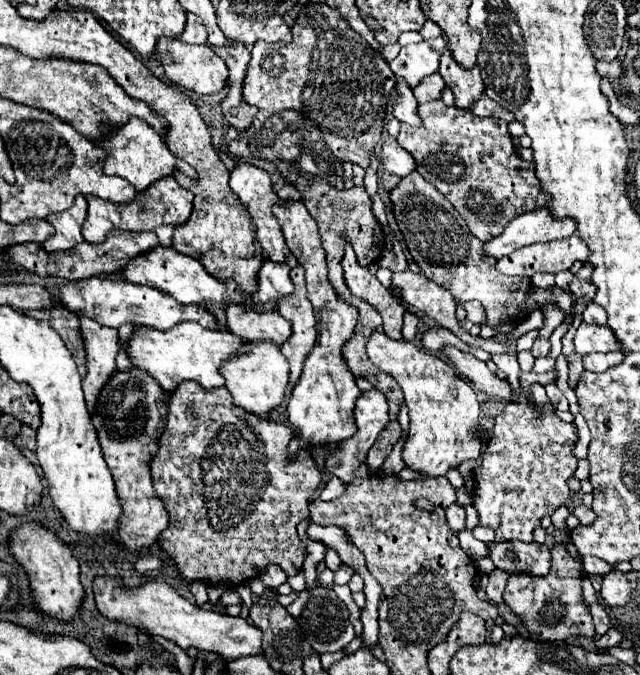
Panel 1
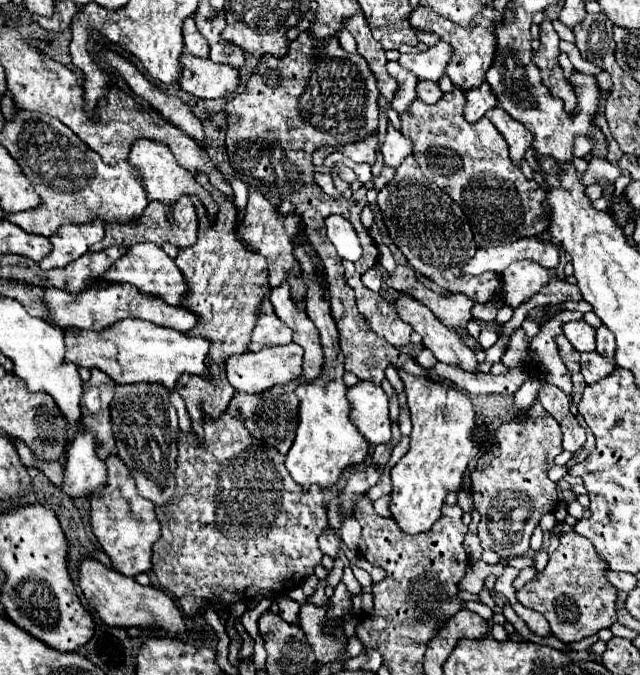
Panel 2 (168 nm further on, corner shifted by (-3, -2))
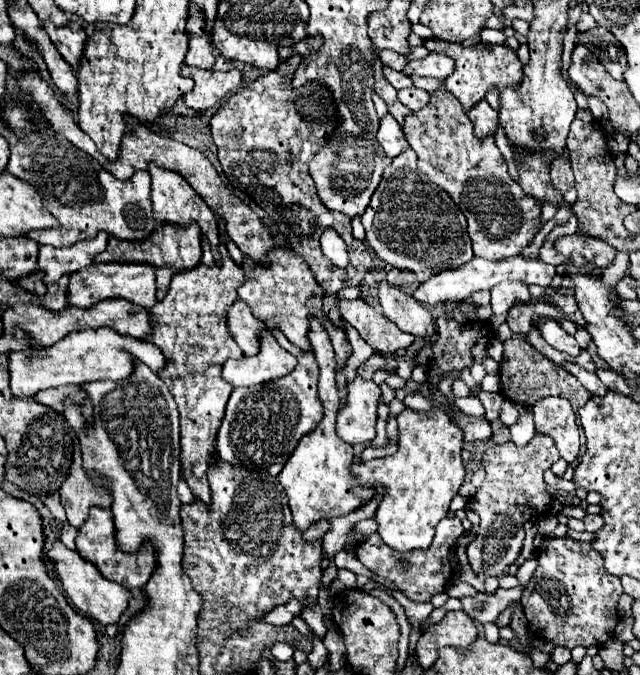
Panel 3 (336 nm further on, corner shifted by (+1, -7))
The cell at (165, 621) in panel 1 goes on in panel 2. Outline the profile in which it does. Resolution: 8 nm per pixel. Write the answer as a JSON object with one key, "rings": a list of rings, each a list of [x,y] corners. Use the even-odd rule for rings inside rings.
{"rings":[[[95,559],[79,561],[77,585],[81,587],[89,607],[109,627],[123,627],[125,629],[125,627],[157,625],[165,633],[171,633],[171,635],[177,635],[177,633],[185,631],[185,625],[181,621],[181,611],[179,611],[179,607],[173,603],[173,599],[167,593],[163,593],[161,589],[155,589],[151,585],[143,587],[135,579],[117,573],[117,571],[105,567],[103,563],[95,561]]]}

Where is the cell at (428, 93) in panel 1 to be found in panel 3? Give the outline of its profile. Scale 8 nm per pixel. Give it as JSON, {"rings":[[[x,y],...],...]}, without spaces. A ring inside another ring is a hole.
{"rings":[[[415,86],[399,90],[399,100],[401,100],[405,106],[409,106],[413,112],[421,110],[423,106],[427,106],[427,104],[429,104],[429,96],[431,96],[429,92],[419,90],[419,88],[415,88]]]}

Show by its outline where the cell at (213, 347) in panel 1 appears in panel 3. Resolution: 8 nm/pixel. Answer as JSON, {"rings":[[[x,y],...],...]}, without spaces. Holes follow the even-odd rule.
{"rings":[[[97,328],[89,332],[71,332],[63,340],[59,340],[53,346],[41,348],[39,352],[33,352],[29,358],[25,352],[11,352],[9,354],[9,374],[11,374],[11,392],[13,396],[35,396],[39,390],[45,388],[57,388],[63,384],[89,384],[95,380],[127,380],[135,372],[135,362],[147,364],[155,374],[165,368],[165,356],[155,344],[147,344],[147,340],[133,340],[133,336],[121,336],[119,332],[113,332],[113,328]]]}

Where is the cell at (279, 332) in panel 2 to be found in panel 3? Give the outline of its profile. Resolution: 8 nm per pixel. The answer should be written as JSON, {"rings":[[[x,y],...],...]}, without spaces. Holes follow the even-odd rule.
{"rings":[[[237,300],[227,314],[229,332],[235,342],[239,344],[245,356],[255,356],[255,352],[259,350],[259,332],[265,330],[265,324],[261,324],[261,320],[257,320],[257,316],[253,316],[249,306],[241,300]]]}

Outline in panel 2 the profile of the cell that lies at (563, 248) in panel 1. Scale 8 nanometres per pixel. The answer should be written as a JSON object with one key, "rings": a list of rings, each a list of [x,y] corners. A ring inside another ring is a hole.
{"rings":[[[511,263],[503,279],[503,299],[509,307],[519,307],[525,299],[533,297],[539,287],[543,287],[557,271],[545,271],[545,267],[537,267],[537,263]]]}

